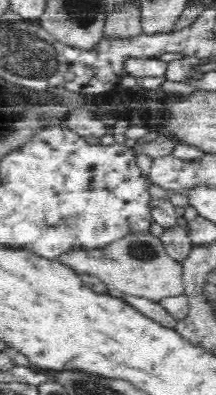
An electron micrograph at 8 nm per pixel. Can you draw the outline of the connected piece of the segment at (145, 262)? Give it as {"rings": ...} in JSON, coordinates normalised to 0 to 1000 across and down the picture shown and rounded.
{"rings":[[[611,582],[579,600],[435,633],[324,630],[269,646],[264,658],[352,689],[449,696],[505,729],[606,742],[736,765],[773,752],[856,744],[847,663],[810,658],[764,630],[741,600],[694,582]]]}

